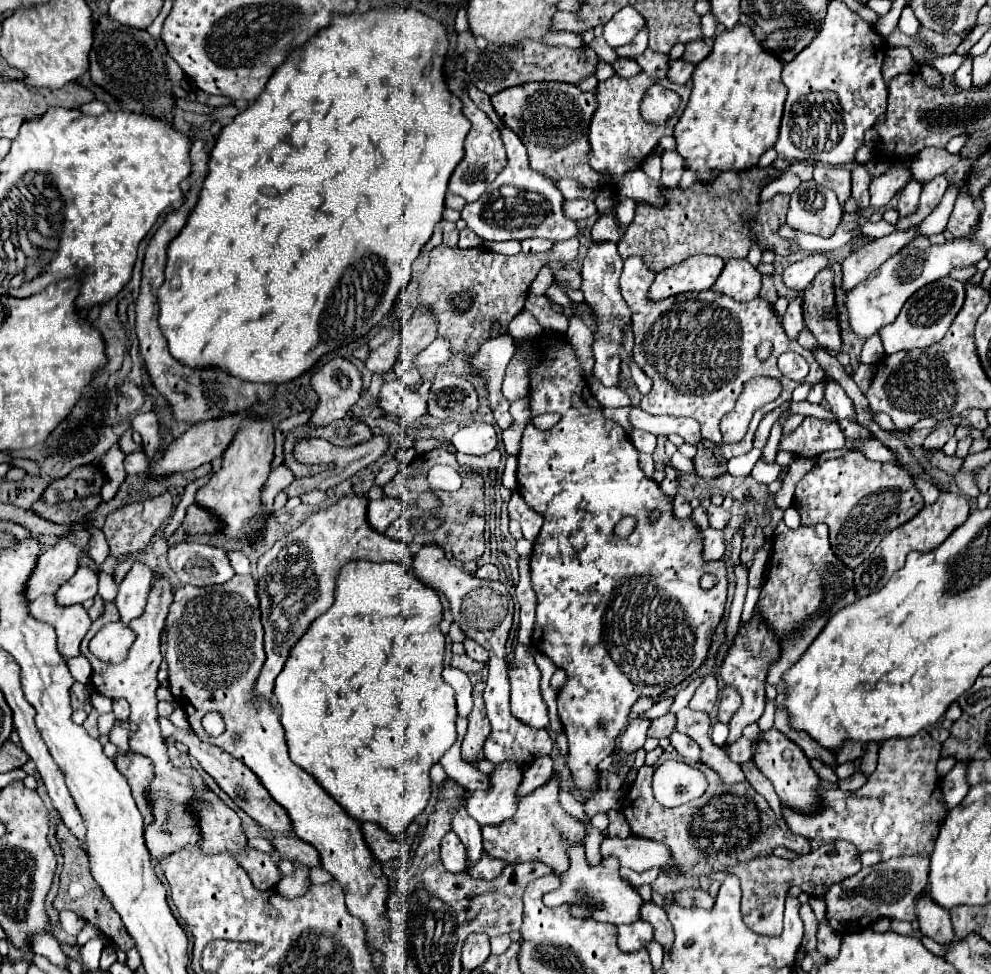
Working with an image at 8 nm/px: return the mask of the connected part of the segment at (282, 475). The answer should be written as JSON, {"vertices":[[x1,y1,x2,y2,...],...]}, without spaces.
{"vertices":[[285,463,279,465,279,467,275,467,271,471,265,487,261,489,261,499,265,499,265,507,269,507,269,511,273,511,273,499,275,499,275,495,279,491,283,491,293,479,295,479,293,471,289,467,285,467]]}

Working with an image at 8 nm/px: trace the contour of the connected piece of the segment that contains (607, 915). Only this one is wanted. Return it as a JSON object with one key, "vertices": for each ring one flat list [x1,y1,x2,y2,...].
{"vertices":[[583,845,569,847,569,859,571,867,561,875,561,887,557,891,551,891,543,897,543,903,549,907,557,907,563,903,573,905,571,913,577,917,591,917,595,921,607,921,613,925,629,925,635,923,639,917,643,899,637,893,637,889,623,881,619,875,619,861,615,857,607,857,597,867,589,867,585,861,585,849]]}

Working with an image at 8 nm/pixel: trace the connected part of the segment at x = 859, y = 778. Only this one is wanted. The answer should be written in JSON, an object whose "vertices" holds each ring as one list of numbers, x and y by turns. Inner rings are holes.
{"vertices":[[857,769,849,779,839,781,839,789,843,789,843,791,857,791,857,789,867,781,867,779,869,779,869,777]]}

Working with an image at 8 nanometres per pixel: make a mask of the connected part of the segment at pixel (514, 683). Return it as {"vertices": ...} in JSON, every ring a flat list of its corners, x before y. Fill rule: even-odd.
{"vertices":[[517,645,513,665,509,667,509,681,511,713,531,727,547,727,549,711,539,689,541,671,535,665,533,657,529,655,527,645]]}

